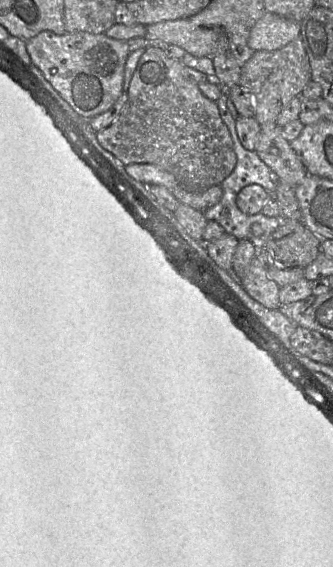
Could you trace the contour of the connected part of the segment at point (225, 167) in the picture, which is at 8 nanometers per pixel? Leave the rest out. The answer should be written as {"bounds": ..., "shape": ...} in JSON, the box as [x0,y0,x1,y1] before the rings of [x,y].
{"bounds":[97,47,237,192],"shape":[[[148,47],[140,58],[127,91],[128,100],[118,118],[97,132],[101,147],[124,165],[148,163],[172,173],[178,183],[190,192],[202,192],[221,183],[233,172],[237,155],[230,131],[222,120],[217,102],[204,96],[199,85],[186,80],[181,60],[168,57],[164,50]]]}

